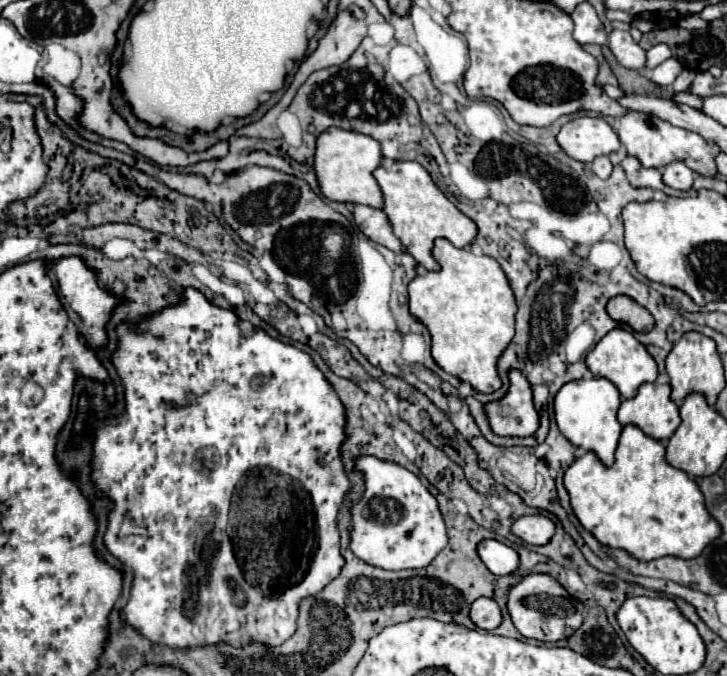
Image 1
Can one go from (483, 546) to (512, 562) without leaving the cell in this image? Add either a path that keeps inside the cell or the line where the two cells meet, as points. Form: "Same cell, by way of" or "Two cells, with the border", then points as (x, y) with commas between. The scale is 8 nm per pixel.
Same cell, by way of (495, 553)

